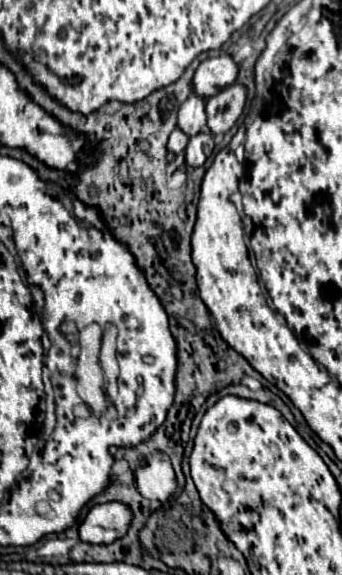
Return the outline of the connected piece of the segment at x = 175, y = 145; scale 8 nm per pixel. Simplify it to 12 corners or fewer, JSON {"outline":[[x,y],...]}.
{"outline":[[176,128],[168,140],[168,154],[184,152],[188,138]]}

